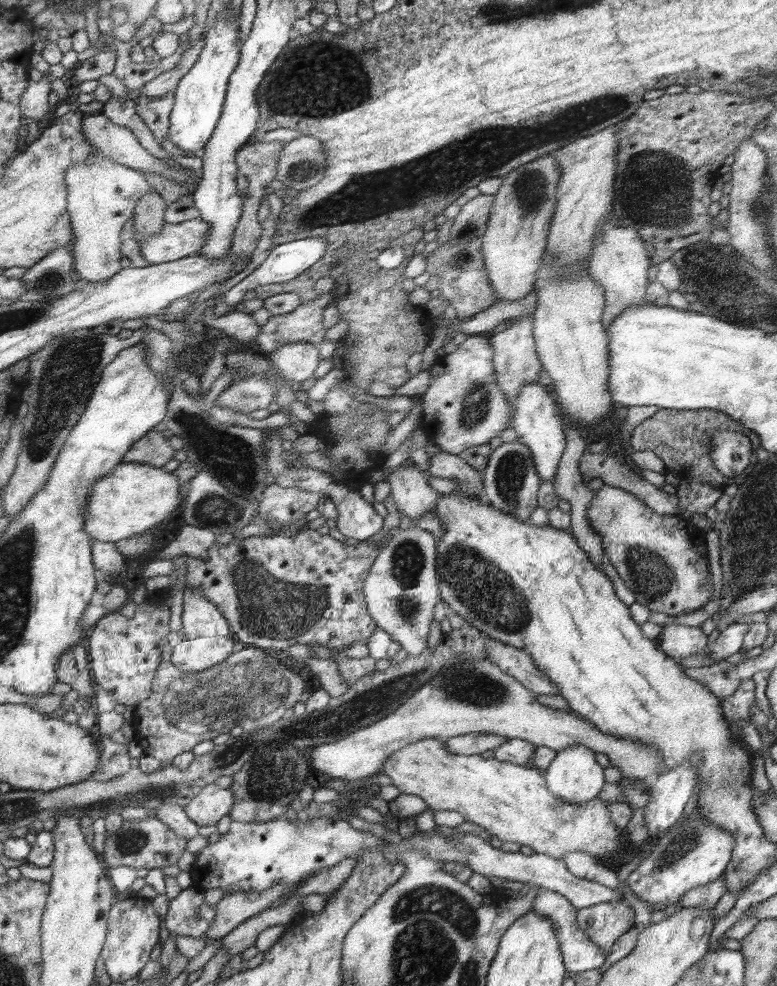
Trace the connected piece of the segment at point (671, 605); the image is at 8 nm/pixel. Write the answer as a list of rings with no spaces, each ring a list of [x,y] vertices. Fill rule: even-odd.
[[[608,484],[594,492],[587,515],[603,538],[606,559],[614,565],[625,585],[634,593],[636,602],[647,606],[651,612],[663,612],[674,617],[696,612],[708,604],[708,596],[712,598],[714,586],[712,576],[708,574],[706,532],[697,525],[680,516],[658,514],[636,495]]]

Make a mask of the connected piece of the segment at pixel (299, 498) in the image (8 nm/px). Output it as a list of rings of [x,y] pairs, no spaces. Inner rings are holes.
[[[274,483],[264,490],[258,502],[259,516],[265,523],[275,520],[280,524],[290,524],[312,512],[325,498],[329,498],[326,493],[302,491],[297,487],[283,488]]]

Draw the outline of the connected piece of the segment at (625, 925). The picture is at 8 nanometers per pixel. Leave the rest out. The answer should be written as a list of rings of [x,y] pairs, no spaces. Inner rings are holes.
[[[623,899],[576,909],[576,922],[588,940],[597,944],[607,956],[618,937],[636,926],[634,909]]]

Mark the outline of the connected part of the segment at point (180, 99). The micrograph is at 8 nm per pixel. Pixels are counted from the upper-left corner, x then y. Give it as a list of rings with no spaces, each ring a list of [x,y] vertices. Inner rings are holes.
[[[231,1],[228,7],[217,15],[217,21],[205,36],[205,45],[198,57],[197,63],[175,83],[175,103],[169,116],[167,137],[180,150],[196,152],[197,154],[208,144],[217,128],[218,118],[227,93],[229,78],[240,62],[241,47],[238,45],[238,26],[241,9],[234,11]]]

